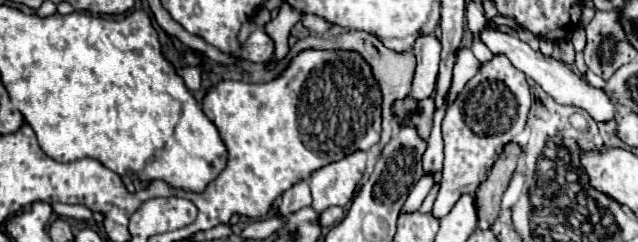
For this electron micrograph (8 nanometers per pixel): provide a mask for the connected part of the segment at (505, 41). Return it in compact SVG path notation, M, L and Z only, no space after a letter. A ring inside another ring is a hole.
M488 27L484 33L482 33L482 41L490 47L490 51L494 55L500 55L504 53L512 65L520 71L524 71L530 79L534 79L550 97L554 97L554 101L558 101L560 105L574 105L574 107L580 107L584 111L588 111L588 115L594 119L594 121L612 121L616 119L618 111L616 111L616 101L614 97L604 91L604 89L596 89L592 85L588 85L578 73L574 73L566 63L562 61L556 61L554 57L546 57L534 49L530 49L530 45L526 45L524 41L520 41L516 35L508 35L508 33L502 33L498 29L492 29Z

